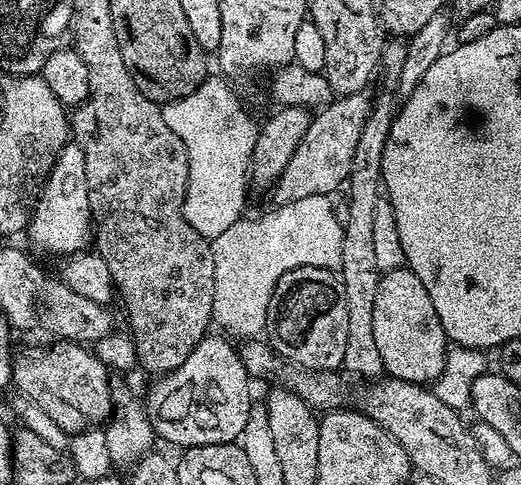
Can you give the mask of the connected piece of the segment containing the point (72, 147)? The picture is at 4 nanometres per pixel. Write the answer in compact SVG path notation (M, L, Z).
M69 142L56 155L54 166L36 197L32 221L26 229L27 236L38 251L49 252L52 256L64 256L63 258L83 253L87 244L89 247L94 236L94 225L86 182L86 158L75 142Z

